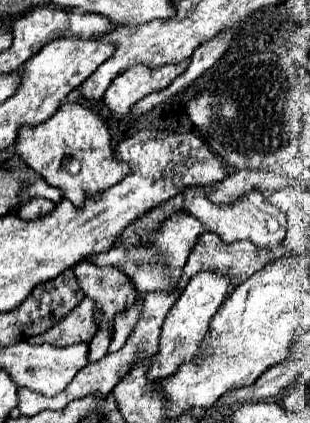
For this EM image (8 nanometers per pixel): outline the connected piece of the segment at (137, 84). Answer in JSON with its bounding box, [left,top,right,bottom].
[104,58,188,118]

